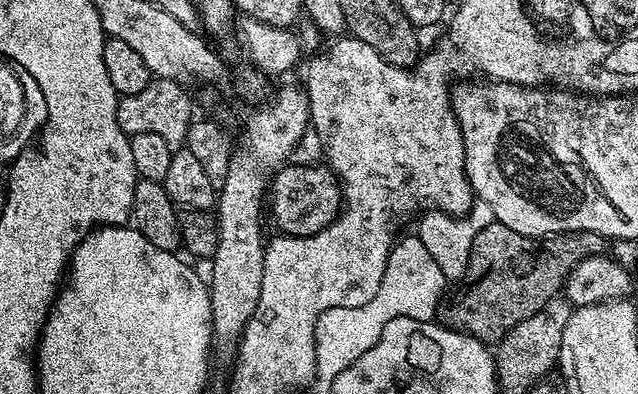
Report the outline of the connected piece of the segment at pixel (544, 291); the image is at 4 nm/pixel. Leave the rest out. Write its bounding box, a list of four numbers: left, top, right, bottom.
[441,223,592,346]

